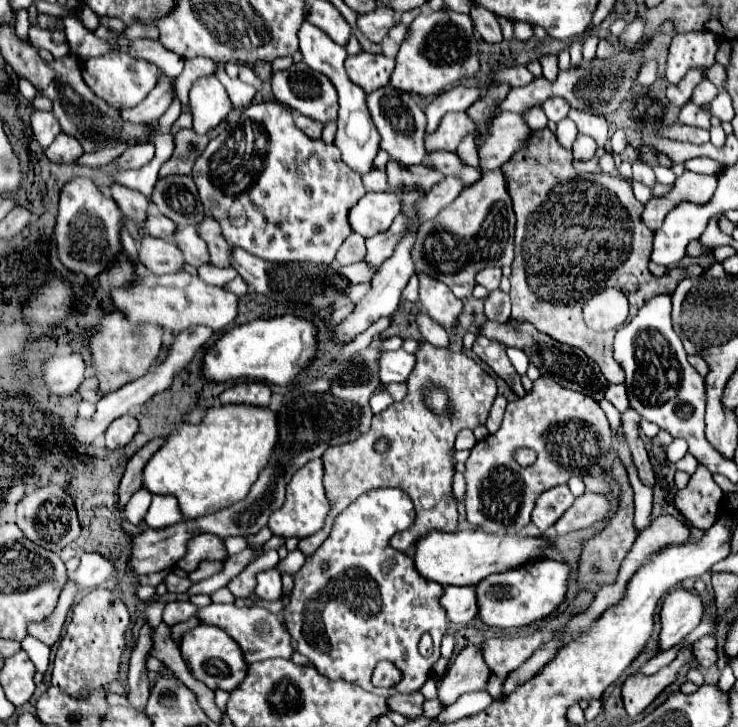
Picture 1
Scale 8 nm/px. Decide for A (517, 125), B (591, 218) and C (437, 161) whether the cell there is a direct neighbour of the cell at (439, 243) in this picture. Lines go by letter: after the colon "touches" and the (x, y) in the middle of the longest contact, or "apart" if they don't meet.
A: touches (491, 169)
B: touches (513, 211)
C: touches (477, 180)

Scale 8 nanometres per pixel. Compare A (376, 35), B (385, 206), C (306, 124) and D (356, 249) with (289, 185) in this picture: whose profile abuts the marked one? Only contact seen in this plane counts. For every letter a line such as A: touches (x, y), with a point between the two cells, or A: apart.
A: apart
B: touches (350, 211)
C: touches (302, 129)
D: touches (340, 246)

